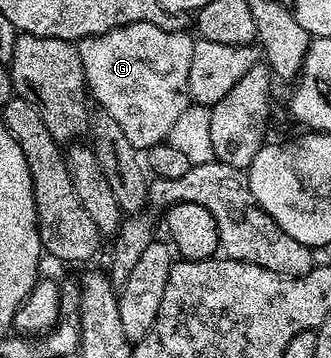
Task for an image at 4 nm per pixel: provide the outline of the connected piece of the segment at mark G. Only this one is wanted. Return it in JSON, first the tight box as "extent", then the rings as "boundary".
{"extent":[78,22,192,152],"boundary":[[[139,22],[126,24],[122,28],[114,28],[105,34],[82,38],[78,43],[84,80],[88,84],[91,97],[101,111],[114,120],[118,120],[126,140],[134,144],[134,148],[147,152],[151,146],[156,146],[167,139],[170,128],[178,121],[178,116],[190,104],[188,97],[188,77],[190,76],[190,56],[192,55],[191,33],[184,30],[163,30],[154,24]]]}

